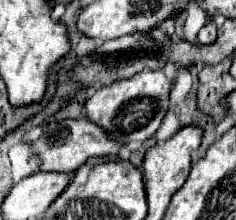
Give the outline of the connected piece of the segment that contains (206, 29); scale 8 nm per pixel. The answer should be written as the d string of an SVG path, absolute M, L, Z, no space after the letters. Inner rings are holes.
M214 21L206 23L206 25L200 29L200 33L198 33L198 41L200 41L202 45L210 45L210 43L216 41L216 23L214 23Z

